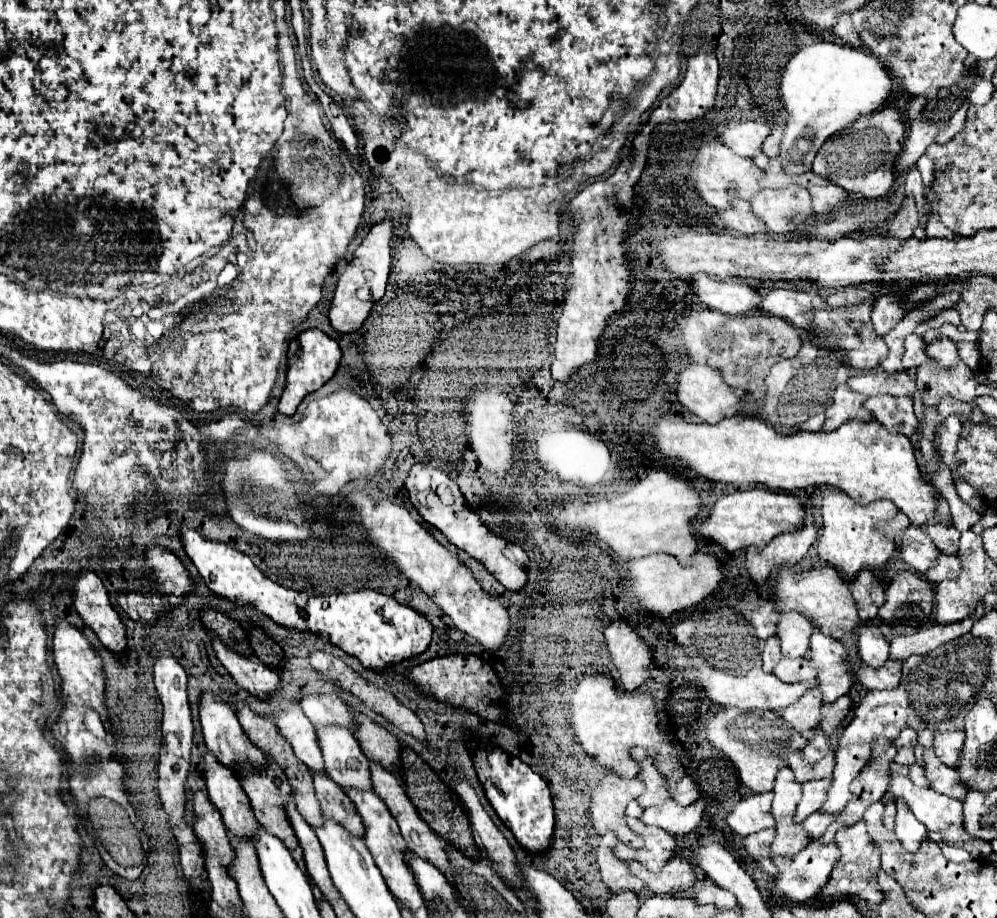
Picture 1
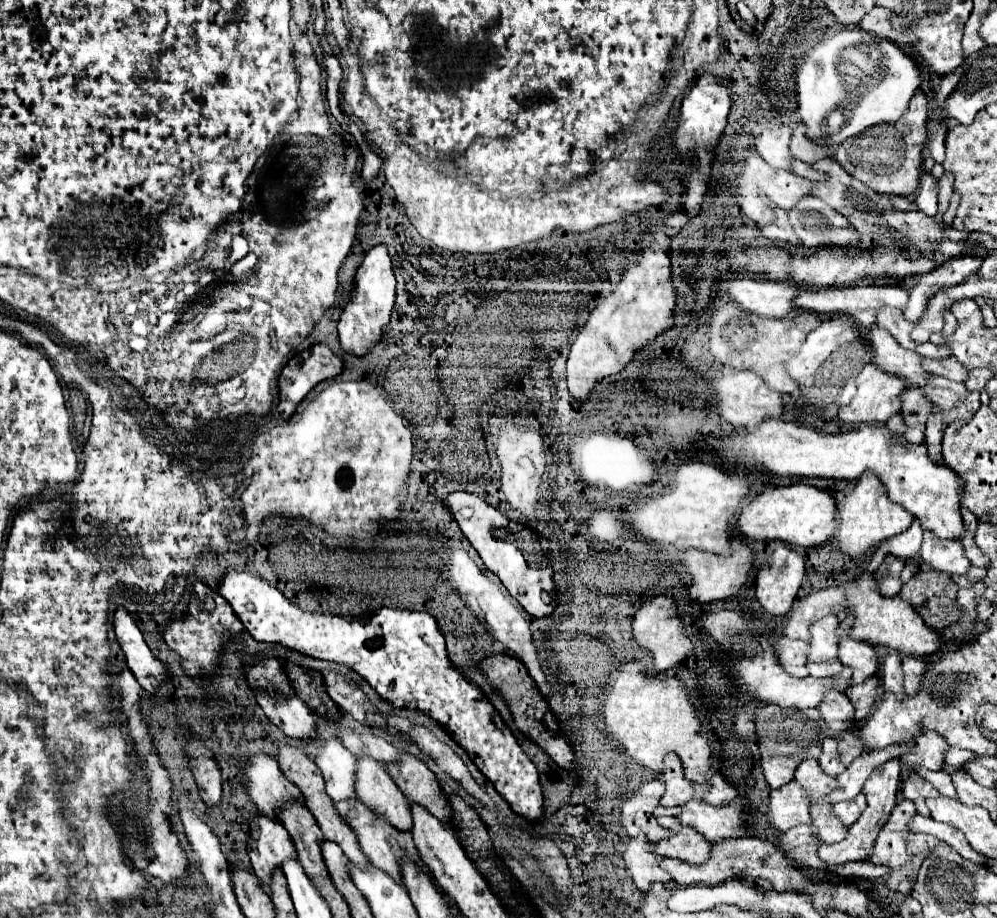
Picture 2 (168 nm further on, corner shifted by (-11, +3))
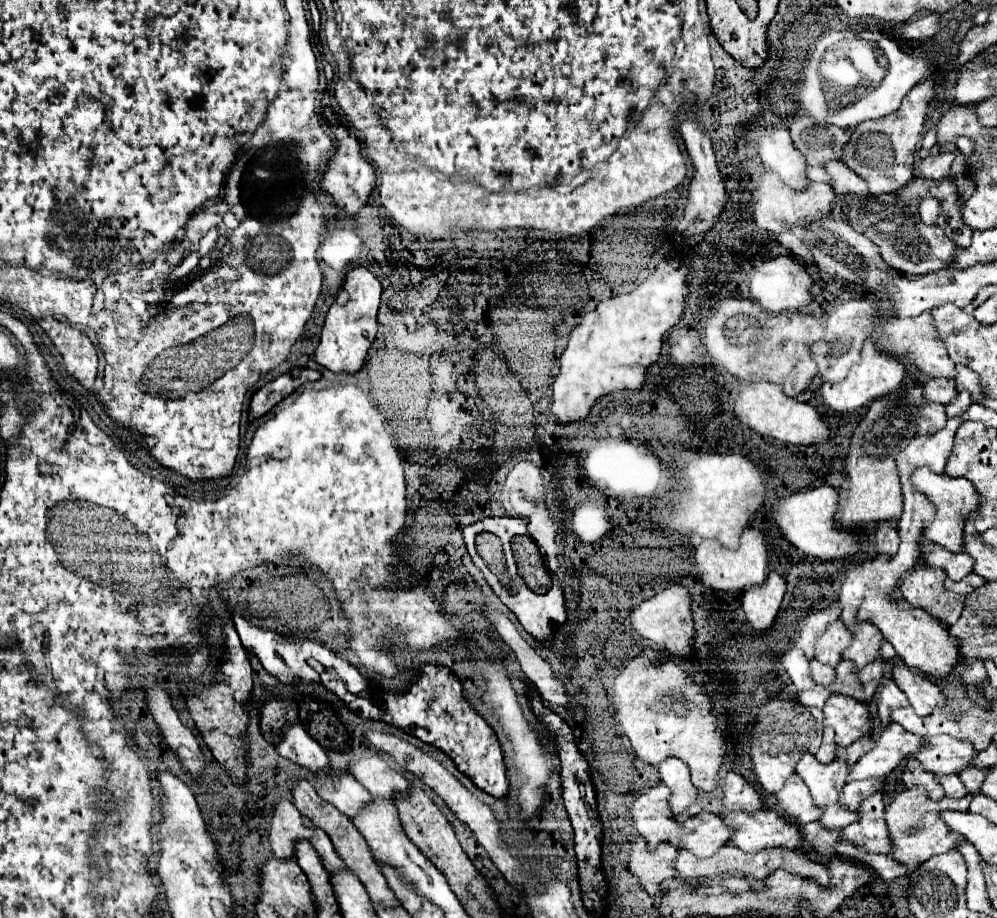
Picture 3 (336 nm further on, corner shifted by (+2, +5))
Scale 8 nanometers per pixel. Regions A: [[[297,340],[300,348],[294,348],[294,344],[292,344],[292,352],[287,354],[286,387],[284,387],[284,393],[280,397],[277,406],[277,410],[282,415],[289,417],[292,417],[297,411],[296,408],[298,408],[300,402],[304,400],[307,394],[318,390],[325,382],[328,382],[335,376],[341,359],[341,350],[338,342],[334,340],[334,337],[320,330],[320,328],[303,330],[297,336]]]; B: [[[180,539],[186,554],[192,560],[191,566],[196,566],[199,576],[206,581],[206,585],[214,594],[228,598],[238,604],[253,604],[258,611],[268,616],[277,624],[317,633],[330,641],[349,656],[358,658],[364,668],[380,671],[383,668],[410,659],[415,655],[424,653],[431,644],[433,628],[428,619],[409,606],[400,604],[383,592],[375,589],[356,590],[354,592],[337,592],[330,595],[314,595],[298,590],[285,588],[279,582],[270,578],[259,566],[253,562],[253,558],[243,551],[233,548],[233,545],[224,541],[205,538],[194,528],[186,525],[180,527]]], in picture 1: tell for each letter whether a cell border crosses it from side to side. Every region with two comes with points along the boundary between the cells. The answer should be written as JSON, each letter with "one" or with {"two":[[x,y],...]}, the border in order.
{"A":"one","B":"one"}

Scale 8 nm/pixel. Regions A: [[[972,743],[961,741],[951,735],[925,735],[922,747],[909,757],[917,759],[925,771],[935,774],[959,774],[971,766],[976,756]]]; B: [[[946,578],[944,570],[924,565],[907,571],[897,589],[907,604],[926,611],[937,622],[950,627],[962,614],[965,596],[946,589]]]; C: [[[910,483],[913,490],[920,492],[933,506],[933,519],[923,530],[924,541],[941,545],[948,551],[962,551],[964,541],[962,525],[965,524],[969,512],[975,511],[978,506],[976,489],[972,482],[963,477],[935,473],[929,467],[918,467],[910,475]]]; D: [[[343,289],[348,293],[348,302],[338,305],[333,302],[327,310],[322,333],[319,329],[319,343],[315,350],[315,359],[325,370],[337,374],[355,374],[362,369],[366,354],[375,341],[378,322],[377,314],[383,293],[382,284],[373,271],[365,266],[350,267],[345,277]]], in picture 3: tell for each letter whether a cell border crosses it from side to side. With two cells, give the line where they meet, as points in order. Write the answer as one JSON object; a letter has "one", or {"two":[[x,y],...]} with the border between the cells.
{"A":"one","B":"one","C":"one","D":"one"}

